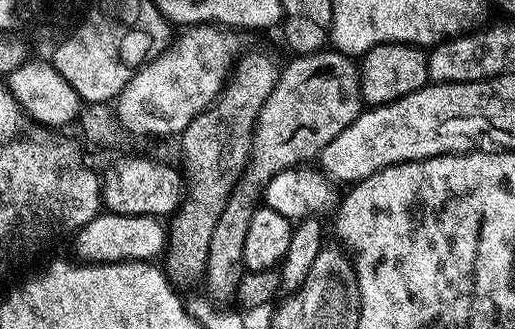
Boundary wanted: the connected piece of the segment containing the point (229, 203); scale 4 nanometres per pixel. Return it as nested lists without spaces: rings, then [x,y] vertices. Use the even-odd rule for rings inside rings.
[[[325,48],[316,54],[302,54],[291,60],[293,62],[285,70],[283,67],[279,71],[270,96],[266,96],[266,104],[262,104],[244,173],[226,200],[218,224],[214,224],[214,236],[210,236],[206,287],[220,304],[227,303],[224,302],[227,298],[235,299],[240,279],[246,273],[246,232],[250,232],[254,212],[261,205],[264,187],[278,176],[278,172],[311,163],[326,144],[330,144],[338,132],[350,128],[362,112],[360,71],[349,55],[335,48]]]

